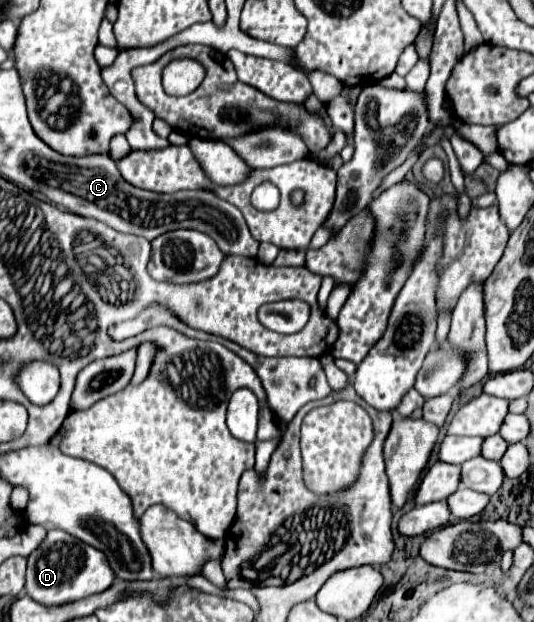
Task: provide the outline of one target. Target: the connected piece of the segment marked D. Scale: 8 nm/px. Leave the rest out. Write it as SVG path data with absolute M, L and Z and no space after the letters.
M49 530L43 544L27 558L25 590L43 606L59 606L107 590L113 578L115 574L103 552L97 552L93 546L75 540L75 536L67 536L63 530Z

